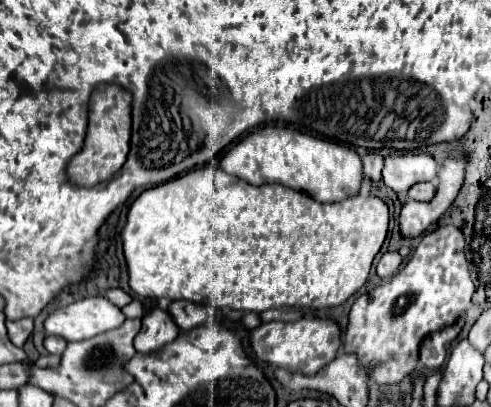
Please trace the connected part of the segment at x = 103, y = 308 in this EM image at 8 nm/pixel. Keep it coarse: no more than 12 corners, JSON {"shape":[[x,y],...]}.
{"shape":[[104,296],[54,310],[46,334],[86,340],[122,326],[126,316]]}

